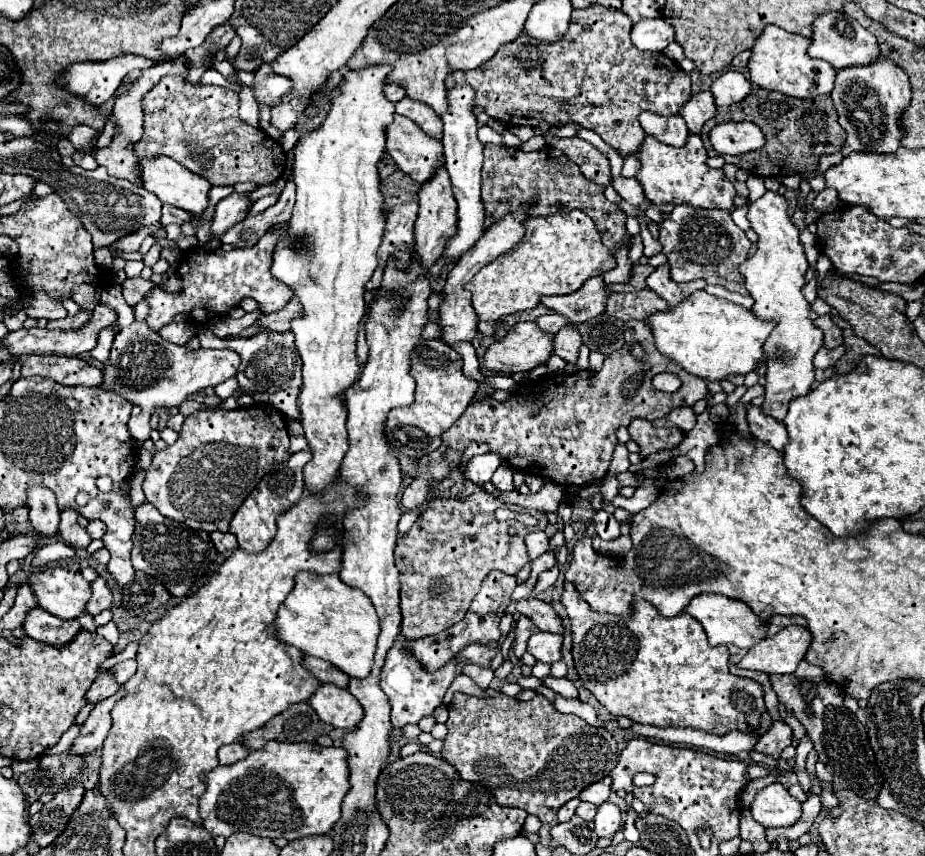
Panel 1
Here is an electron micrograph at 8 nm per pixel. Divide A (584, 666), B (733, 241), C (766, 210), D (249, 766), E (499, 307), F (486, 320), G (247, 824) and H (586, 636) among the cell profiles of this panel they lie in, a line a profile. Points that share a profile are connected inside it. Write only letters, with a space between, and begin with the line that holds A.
A H
B
C
D G
E F

